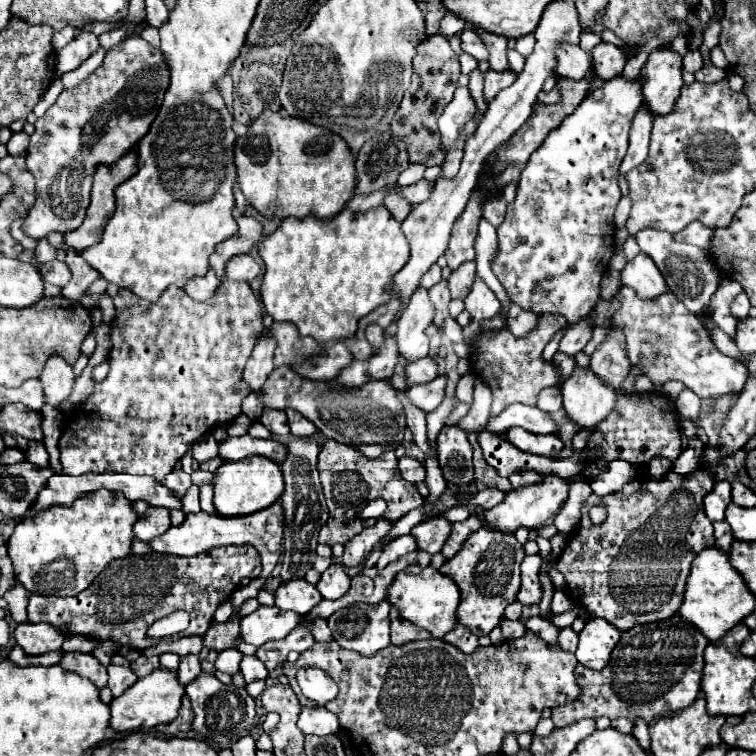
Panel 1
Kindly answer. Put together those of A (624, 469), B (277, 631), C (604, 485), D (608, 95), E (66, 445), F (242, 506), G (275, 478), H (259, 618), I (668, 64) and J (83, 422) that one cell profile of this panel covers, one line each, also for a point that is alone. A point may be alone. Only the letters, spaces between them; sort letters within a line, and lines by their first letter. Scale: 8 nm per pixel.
A C
B H
D
E J
F G
I

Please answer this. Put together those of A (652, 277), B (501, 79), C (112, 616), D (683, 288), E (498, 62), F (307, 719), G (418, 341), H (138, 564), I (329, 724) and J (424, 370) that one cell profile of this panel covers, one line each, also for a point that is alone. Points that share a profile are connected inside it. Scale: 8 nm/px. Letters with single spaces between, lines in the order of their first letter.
A
B
C H
D
E
F I
G
J

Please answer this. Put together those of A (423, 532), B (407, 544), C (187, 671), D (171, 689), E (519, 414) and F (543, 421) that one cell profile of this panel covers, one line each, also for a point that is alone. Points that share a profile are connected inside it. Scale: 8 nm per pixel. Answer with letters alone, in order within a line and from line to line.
A
B
C
D
E F

